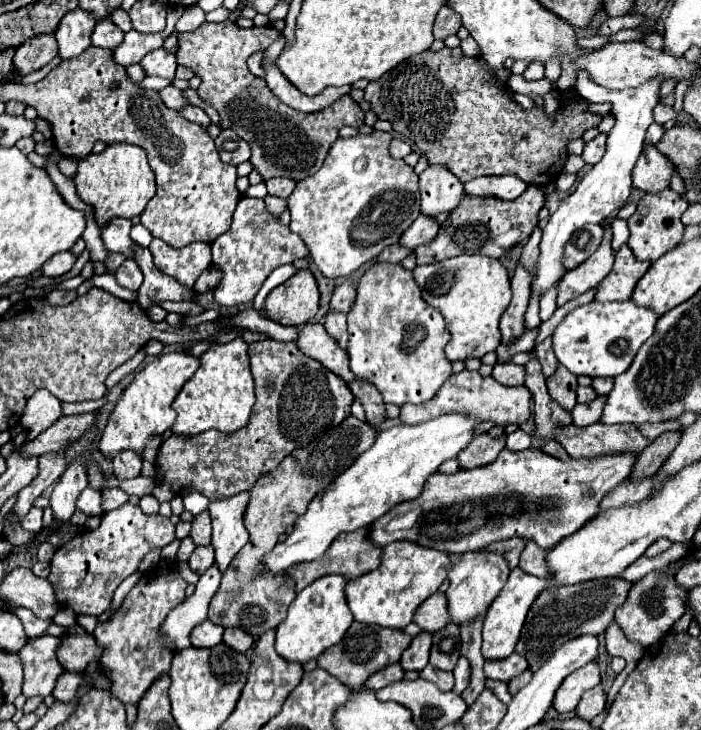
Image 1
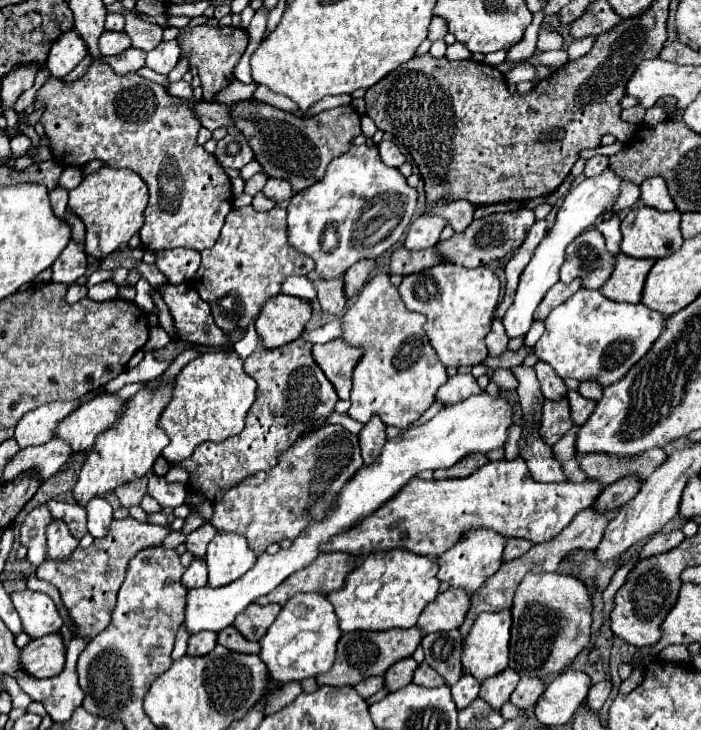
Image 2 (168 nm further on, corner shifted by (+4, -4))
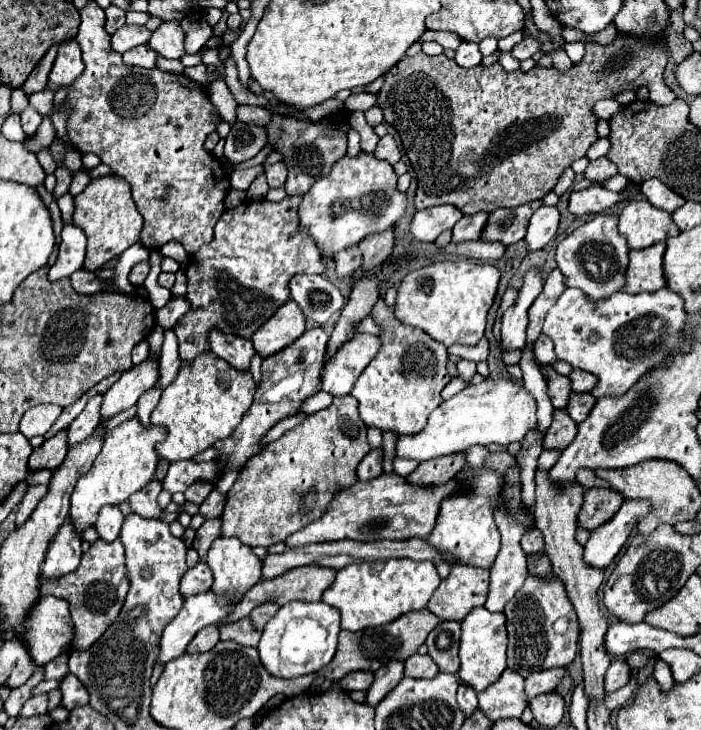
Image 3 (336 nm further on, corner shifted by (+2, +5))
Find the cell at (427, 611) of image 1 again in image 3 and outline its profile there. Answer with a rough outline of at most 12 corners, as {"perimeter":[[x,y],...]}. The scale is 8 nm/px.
{"perimeter":[[457,564],[427,608],[463,620],[485,604],[489,570]]}

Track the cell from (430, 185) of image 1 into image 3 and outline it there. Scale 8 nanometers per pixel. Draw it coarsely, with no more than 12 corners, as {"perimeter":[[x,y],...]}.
{"perimeter":[[487,212],[463,216],[453,242],[479,240]]}

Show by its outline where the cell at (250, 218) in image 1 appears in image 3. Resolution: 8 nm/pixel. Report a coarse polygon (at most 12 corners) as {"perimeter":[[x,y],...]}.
{"perimeter":[[301,196],[243,200],[191,256],[179,358],[251,338],[321,274]]}

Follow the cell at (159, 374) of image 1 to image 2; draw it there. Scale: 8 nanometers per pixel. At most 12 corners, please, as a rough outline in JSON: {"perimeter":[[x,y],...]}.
{"perimeter":[[173,383],[145,385],[99,435],[73,497],[85,507],[141,479],[169,445]]}

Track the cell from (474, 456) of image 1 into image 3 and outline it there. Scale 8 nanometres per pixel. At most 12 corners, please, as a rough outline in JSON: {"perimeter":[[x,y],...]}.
{"perimeter":[[465,454],[421,462],[411,484],[445,484],[461,468]]}

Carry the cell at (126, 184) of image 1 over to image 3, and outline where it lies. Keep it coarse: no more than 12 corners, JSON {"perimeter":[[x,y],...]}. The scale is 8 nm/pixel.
{"perimeter":[[95,178],[75,196],[97,270],[139,242],[143,216],[129,182]]}

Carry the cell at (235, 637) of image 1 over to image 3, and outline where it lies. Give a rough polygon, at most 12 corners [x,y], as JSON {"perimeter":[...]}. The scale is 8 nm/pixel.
{"perimeter":[[251,618],[221,624],[221,640],[241,646],[257,646],[261,632],[251,626]]}

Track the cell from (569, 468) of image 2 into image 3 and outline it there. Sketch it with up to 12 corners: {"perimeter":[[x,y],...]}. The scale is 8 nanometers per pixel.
{"perimeter":[[589,468],[577,472],[577,482],[589,488],[607,488],[607,480],[597,478]]}

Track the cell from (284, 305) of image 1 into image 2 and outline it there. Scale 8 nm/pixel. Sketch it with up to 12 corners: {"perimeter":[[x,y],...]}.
{"perimeter":[[281,293],[261,309],[255,331],[265,349],[299,339],[307,301]]}

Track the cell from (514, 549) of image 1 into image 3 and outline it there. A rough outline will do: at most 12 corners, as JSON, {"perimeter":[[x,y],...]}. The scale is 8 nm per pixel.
{"perimeter":[[531,528],[521,538],[525,554],[543,550],[539,528]]}

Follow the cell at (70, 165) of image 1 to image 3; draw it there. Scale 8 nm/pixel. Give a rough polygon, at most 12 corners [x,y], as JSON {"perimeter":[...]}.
{"perimeter":[[75,224],[61,230],[61,246],[49,280],[83,268],[87,236]]}

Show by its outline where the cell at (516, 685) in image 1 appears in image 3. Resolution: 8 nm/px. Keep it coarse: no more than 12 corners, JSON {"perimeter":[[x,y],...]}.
{"perimeter":[[565,668],[533,672],[525,678],[527,698],[553,692]]}

